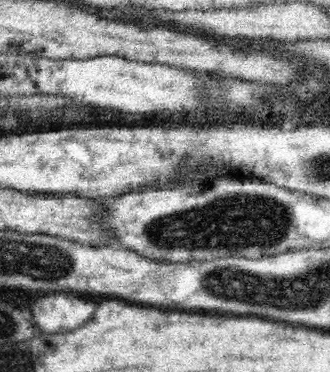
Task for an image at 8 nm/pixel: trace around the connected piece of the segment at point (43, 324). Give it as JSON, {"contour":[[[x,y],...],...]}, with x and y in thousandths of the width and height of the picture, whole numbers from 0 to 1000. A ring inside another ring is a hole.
{"contour":[[[139,790],[79,812],[103,871],[133,892],[200,892],[273,860],[291,817],[230,790]]]}

